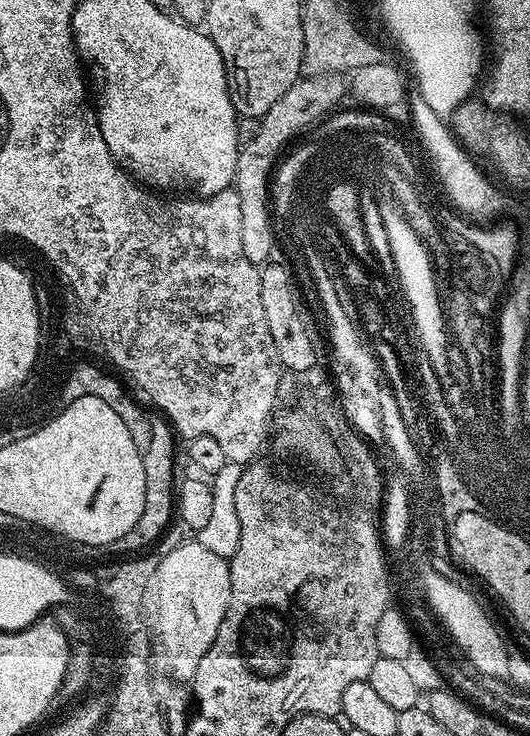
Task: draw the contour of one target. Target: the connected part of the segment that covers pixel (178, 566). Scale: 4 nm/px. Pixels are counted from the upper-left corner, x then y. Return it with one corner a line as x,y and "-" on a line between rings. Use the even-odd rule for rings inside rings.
199,542
183,544
178,550
172,550
168,559
159,557
160,568
160,609
163,624
165,648
168,650
169,663
177,676
188,676
196,673
206,650
214,642
218,634
218,626
222,626
222,618
226,618
226,606
230,606
230,570
228,561
218,554
206,550

